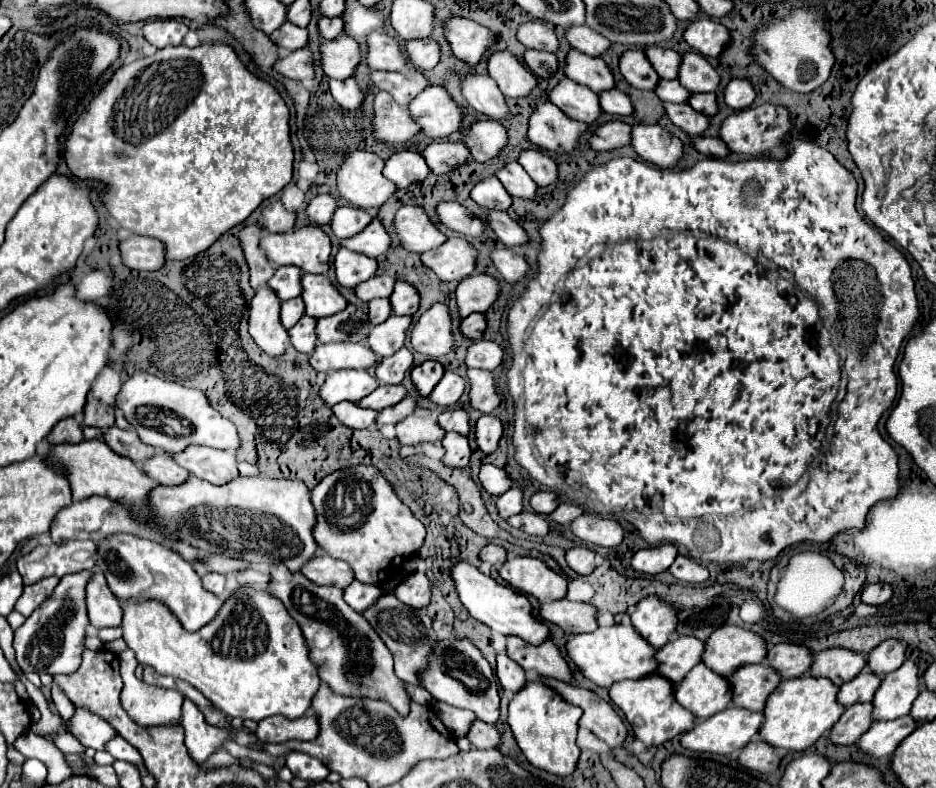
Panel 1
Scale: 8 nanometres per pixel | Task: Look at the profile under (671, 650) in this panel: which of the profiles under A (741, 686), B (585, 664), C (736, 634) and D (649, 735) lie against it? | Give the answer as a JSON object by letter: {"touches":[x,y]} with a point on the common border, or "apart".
{"A":"apart","B":{"touches":[655,660]},"C":{"touches":[703,652]},"D":{"touches":[665,678]}}

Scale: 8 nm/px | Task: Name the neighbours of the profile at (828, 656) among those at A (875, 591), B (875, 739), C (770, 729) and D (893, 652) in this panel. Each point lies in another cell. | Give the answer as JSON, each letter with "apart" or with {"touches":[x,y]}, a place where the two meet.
{"A":"apart","B":"apart","C":{"touches":[823,678]},"D":{"touches":[865,662]}}

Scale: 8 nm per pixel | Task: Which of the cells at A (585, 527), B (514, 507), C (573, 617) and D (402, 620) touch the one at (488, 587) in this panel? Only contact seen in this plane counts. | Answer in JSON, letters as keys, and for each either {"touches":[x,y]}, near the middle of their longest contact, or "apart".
{"A":"apart","B":"apart","C":{"touches":[541,620]},"D":"apart"}

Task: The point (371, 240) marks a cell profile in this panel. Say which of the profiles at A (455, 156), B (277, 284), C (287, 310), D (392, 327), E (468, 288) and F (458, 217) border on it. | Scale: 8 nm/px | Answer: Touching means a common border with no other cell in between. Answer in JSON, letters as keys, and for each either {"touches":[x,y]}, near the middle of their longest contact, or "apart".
{"A":"apart","B":"apart","C":"apart","D":"apart","E":"apart","F":"apart"}

